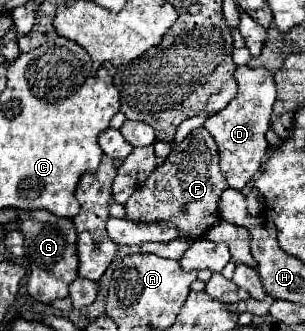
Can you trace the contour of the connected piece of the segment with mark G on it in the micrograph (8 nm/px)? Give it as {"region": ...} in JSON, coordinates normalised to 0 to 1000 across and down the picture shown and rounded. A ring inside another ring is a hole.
{"region":[[[131,631],[131,637],[66,637],[59,680],[79,710],[79,789],[98,801],[92,885],[131,915],[170,915],[184,903],[223,897],[223,867],[256,837],[249,692],[236,668]]]}

